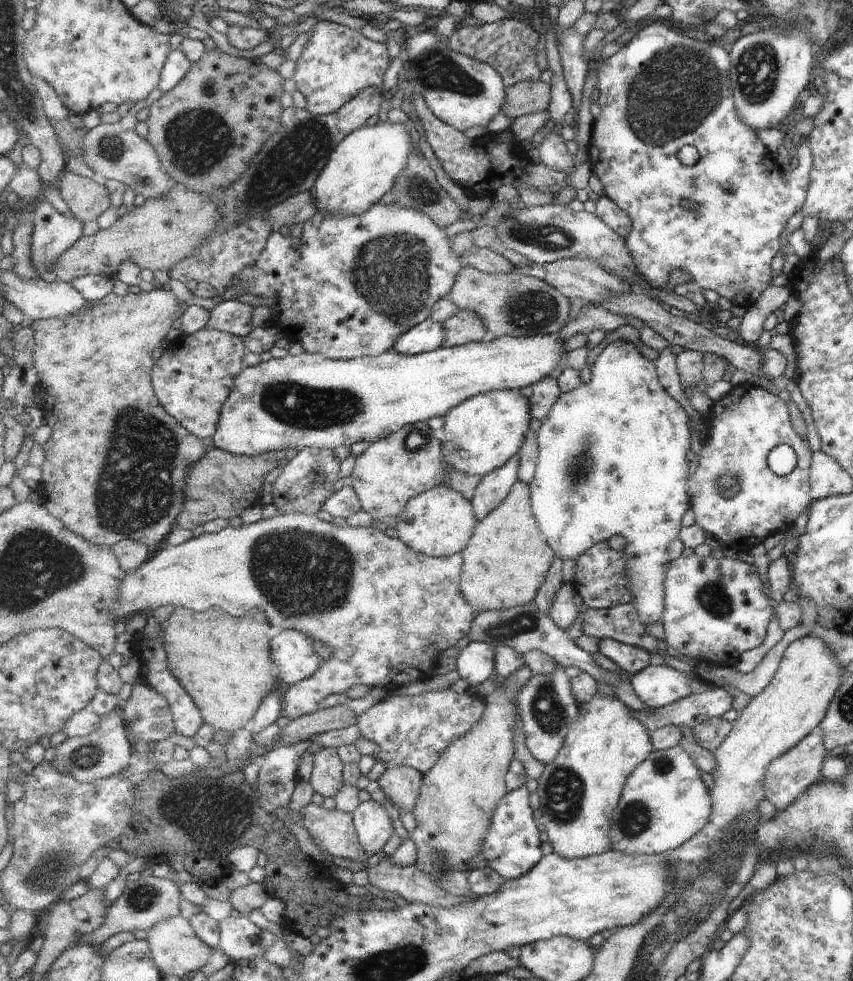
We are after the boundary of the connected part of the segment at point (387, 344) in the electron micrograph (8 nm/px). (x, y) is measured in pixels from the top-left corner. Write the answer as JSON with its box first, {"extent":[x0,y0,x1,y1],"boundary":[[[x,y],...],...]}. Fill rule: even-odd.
{"extent":[233,203,464,361],"boundary":[[[377,203],[361,216],[351,215],[343,217],[339,215],[324,215],[318,212],[309,222],[303,225],[300,246],[298,248],[293,246],[291,237],[288,236],[286,231],[273,231],[266,242],[266,250],[262,252],[262,255],[255,261],[253,266],[247,267],[242,271],[241,275],[233,279],[234,286],[236,288],[246,288],[244,293],[260,296],[259,305],[267,306],[269,311],[273,310],[273,312],[270,312],[270,321],[279,322],[279,326],[284,328],[285,338],[291,343],[299,342],[302,344],[305,352],[319,353],[334,361],[348,361],[359,357],[376,357],[393,350],[395,343],[401,336],[429,319],[435,304],[441,299],[449,297],[450,292],[453,290],[455,281],[458,279],[458,274],[462,271],[464,263],[452,249],[450,238],[447,237],[443,229],[428,214],[418,210],[406,209],[395,203],[389,205]]]}

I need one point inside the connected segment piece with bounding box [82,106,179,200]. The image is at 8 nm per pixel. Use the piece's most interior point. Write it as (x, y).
(115, 151)

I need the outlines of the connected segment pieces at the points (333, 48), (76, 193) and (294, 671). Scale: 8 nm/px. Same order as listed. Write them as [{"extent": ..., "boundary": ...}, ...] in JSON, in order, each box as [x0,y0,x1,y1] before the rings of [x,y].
[{"extent":[293,21,391,115],"boundary":[[[321,21],[309,30],[311,36],[296,61],[293,80],[308,100],[308,110],[316,115],[335,114],[366,88],[384,91],[384,76],[391,64],[385,42],[365,38],[357,29],[331,21]]]},{"extent":[60,170,112,223],"boundary":[[[66,170],[62,173],[60,192],[71,214],[83,223],[97,221],[112,207],[110,190],[105,185]]]},{"extent":[270,630,324,686],"boundary":[[[283,630],[271,639],[270,645],[271,654],[277,668],[277,677],[290,686],[301,683],[305,679],[310,679],[322,667],[324,662],[319,648],[313,646],[313,639],[300,630]]]}]

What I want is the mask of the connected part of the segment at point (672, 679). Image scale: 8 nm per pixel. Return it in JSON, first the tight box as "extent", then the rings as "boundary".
{"extent":[633,665,691,709],"boundary":[[[649,665],[644,671],[633,675],[637,696],[651,709],[664,707],[691,695],[685,674],[668,665]]]}

